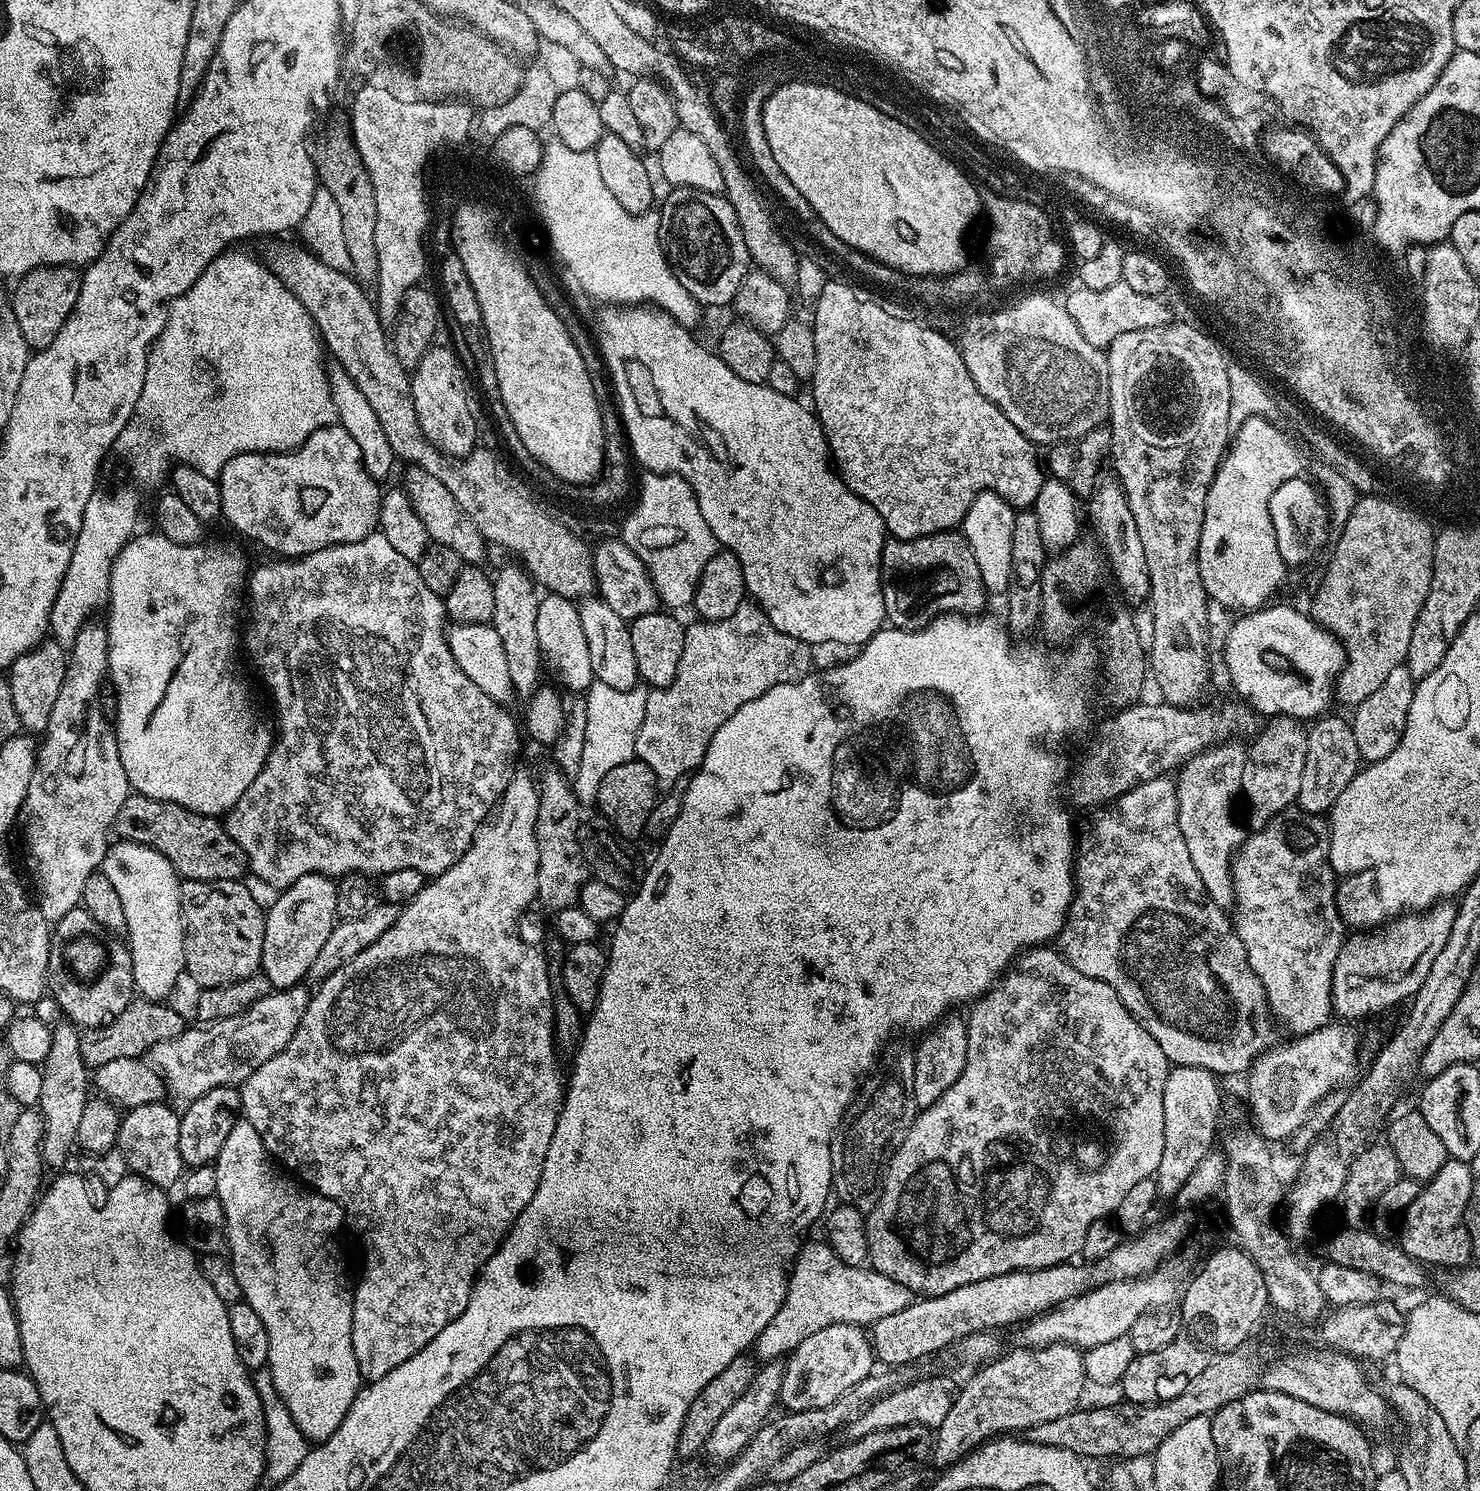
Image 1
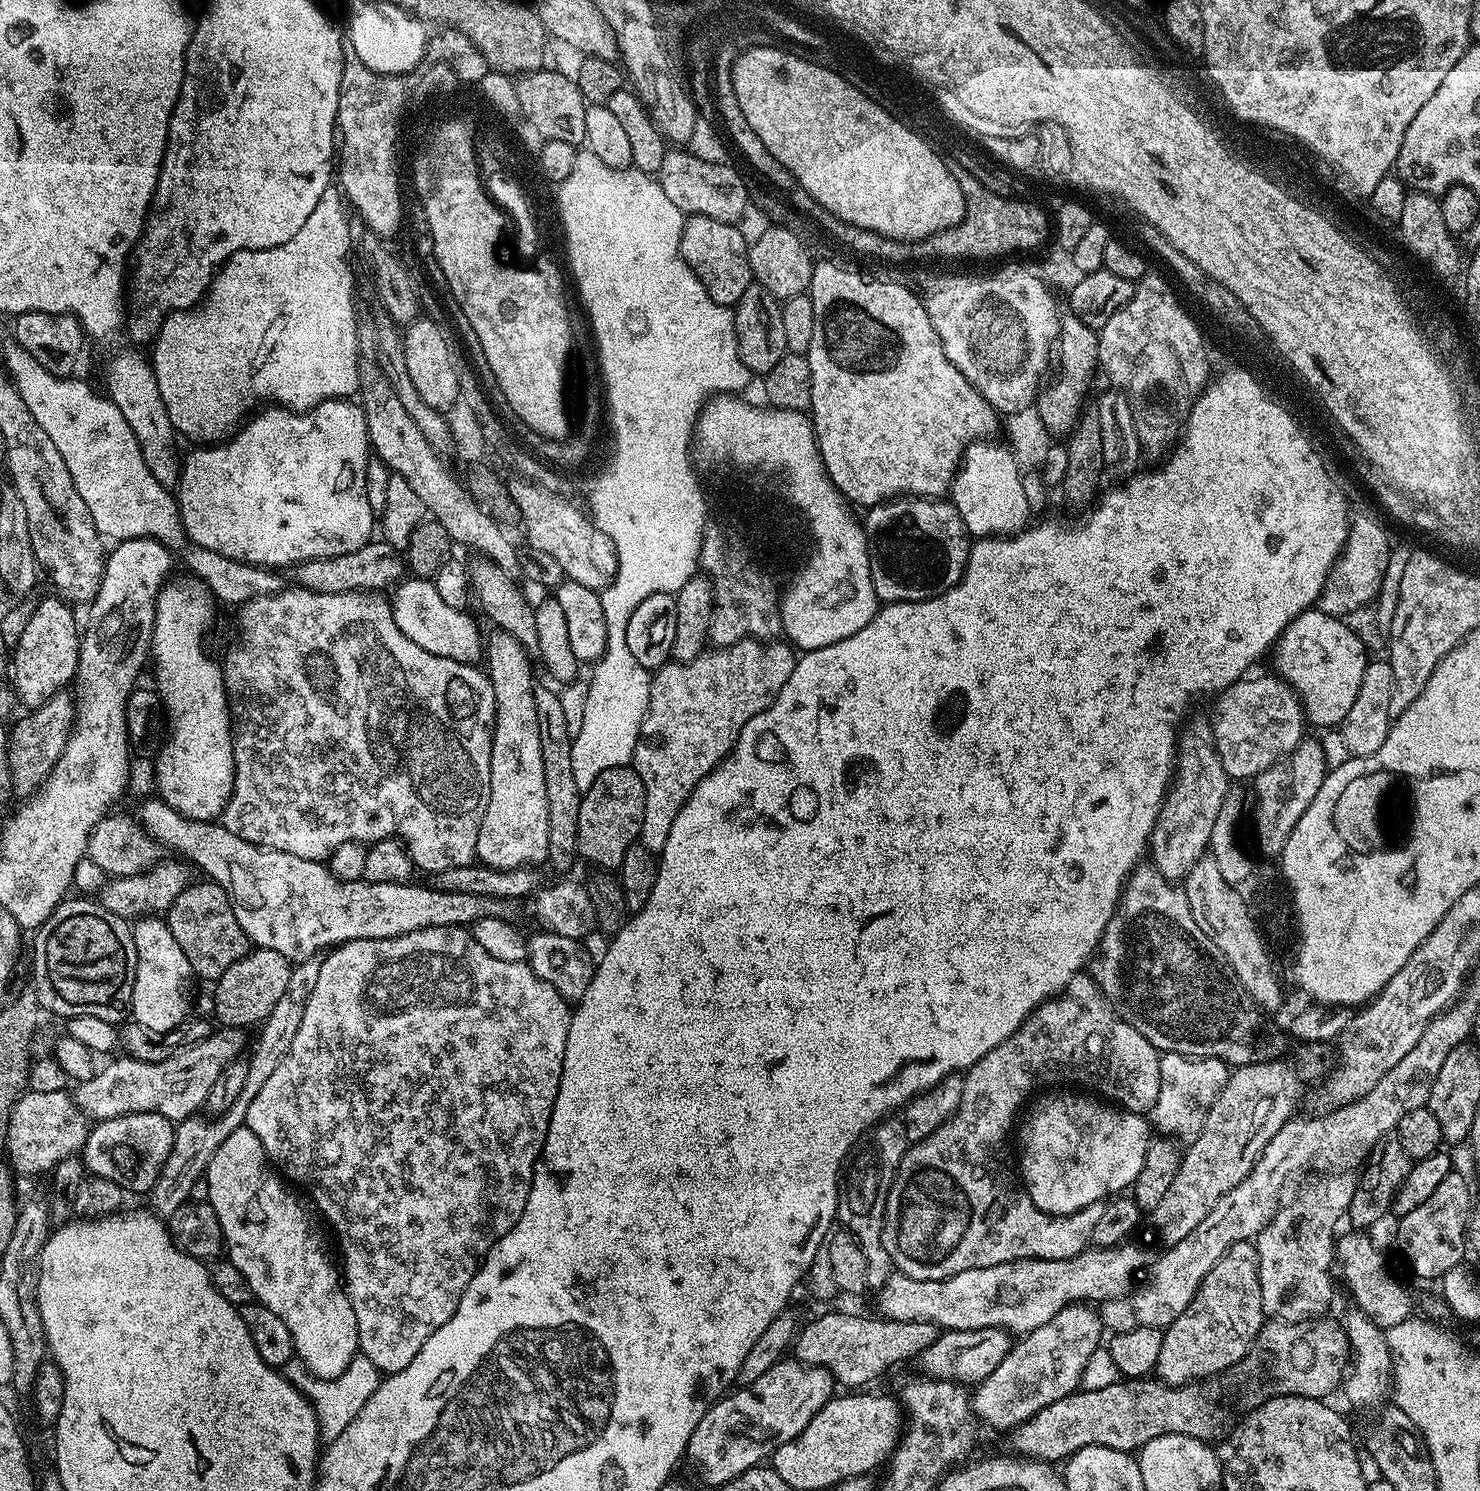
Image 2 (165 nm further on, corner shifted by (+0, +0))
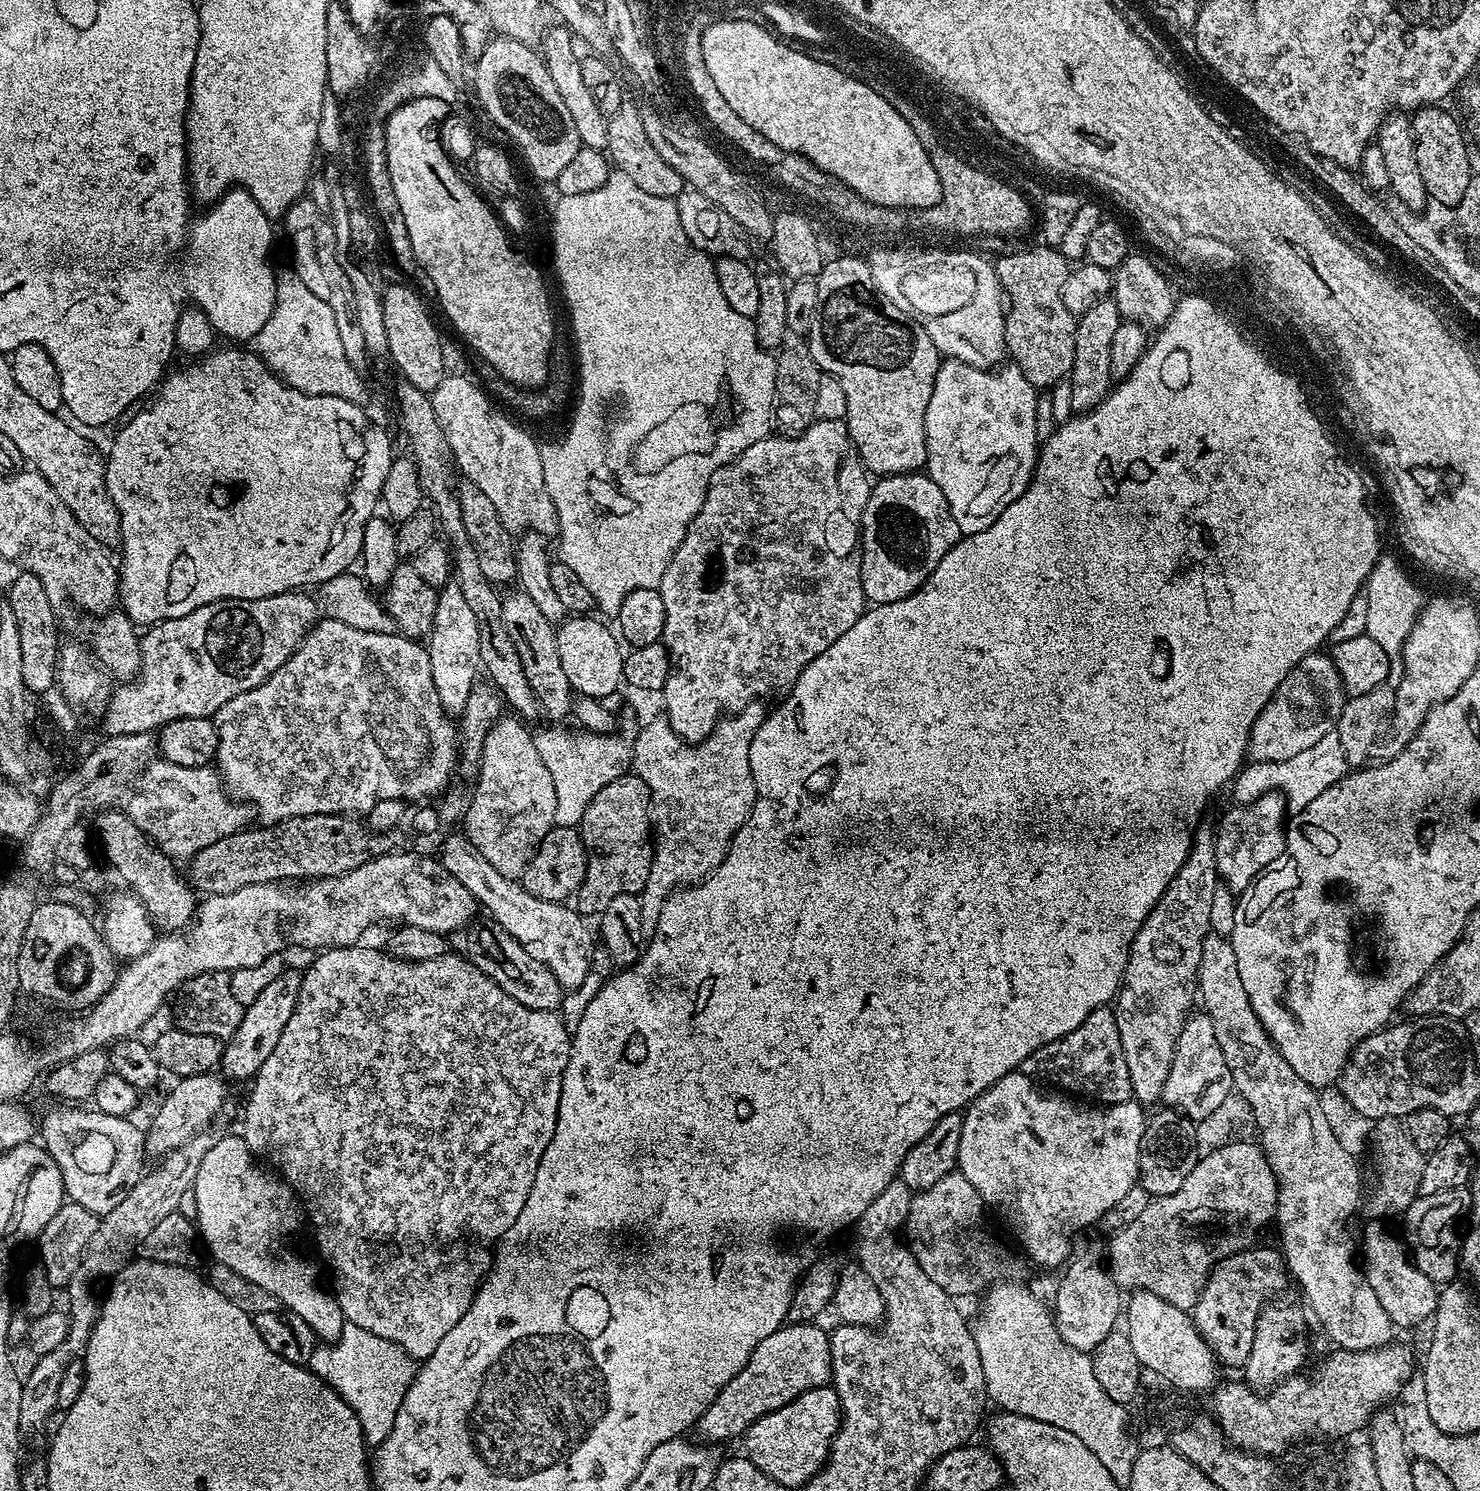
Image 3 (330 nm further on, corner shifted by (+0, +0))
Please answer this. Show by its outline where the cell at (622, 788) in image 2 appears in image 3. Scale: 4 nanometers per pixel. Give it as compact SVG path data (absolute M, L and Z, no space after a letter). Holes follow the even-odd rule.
M625 774L614 778L611 787L602 786L598 794L586 806L586 814L582 814L582 822L578 825L580 836L584 839L584 849L588 852L588 865L584 881L580 887L574 904L585 917L592 918L600 914L618 894L639 893L646 886L646 878L650 875L653 847L650 845L652 796L646 782L634 774Z

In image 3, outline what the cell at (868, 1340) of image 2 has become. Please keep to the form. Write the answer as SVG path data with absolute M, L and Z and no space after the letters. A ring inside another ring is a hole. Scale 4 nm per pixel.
M791 1322L781 1325L769 1337L762 1338L750 1354L746 1366L719 1391L714 1402L700 1415L696 1423L696 1430L701 1434L699 1437L712 1444L722 1444L722 1441L734 1437L737 1439L747 1431L749 1425L766 1413L781 1409L794 1398L800 1397L806 1390L825 1387L832 1376L829 1340L829 1333L814 1323L793 1324Z

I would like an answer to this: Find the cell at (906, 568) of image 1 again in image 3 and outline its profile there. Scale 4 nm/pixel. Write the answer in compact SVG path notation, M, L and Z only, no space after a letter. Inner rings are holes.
M904 472L901 476L885 476L877 479L877 481L872 484L872 492L868 495L868 501L864 507L864 517L860 520L860 569L862 570L862 590L864 591L865 601L872 606L898 602L898 598L906 598L910 594L914 594L919 588L922 588L926 581L932 577L932 572L938 566L938 562L942 562L942 558L946 558L948 551L962 538L958 522L954 522L954 514L950 514L950 506L946 502L946 494L942 494L942 490L938 490L936 483L929 478L927 474Z

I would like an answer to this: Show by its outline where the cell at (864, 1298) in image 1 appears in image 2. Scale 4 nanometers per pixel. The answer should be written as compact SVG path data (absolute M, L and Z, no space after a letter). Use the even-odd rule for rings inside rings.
M1125 1242L1117 1248L1089 1246L1074 1258L1015 1260L1002 1266L962 1270L962 1274L941 1280L892 1274L880 1292L879 1315L902 1322L930 1322L940 1330L996 1327L1007 1329L1012 1334L1027 1334L1050 1322L1050 1318L1054 1318L1054 1314L1067 1304L1120 1300L1127 1296L1134 1287L1132 1279L1136 1271L1147 1269L1150 1264L1147 1250L1132 1243Z

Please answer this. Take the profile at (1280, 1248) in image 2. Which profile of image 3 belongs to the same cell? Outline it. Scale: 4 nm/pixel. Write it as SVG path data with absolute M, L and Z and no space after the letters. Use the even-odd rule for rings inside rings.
M1265 1303L1260 1309L1260 1317L1254 1330L1254 1346L1250 1346L1250 1354L1242 1365L1243 1379L1248 1387L1257 1390L1271 1390L1284 1379L1293 1375L1296 1368L1308 1354L1308 1340L1300 1336L1304 1328L1305 1309L1296 1304Z

